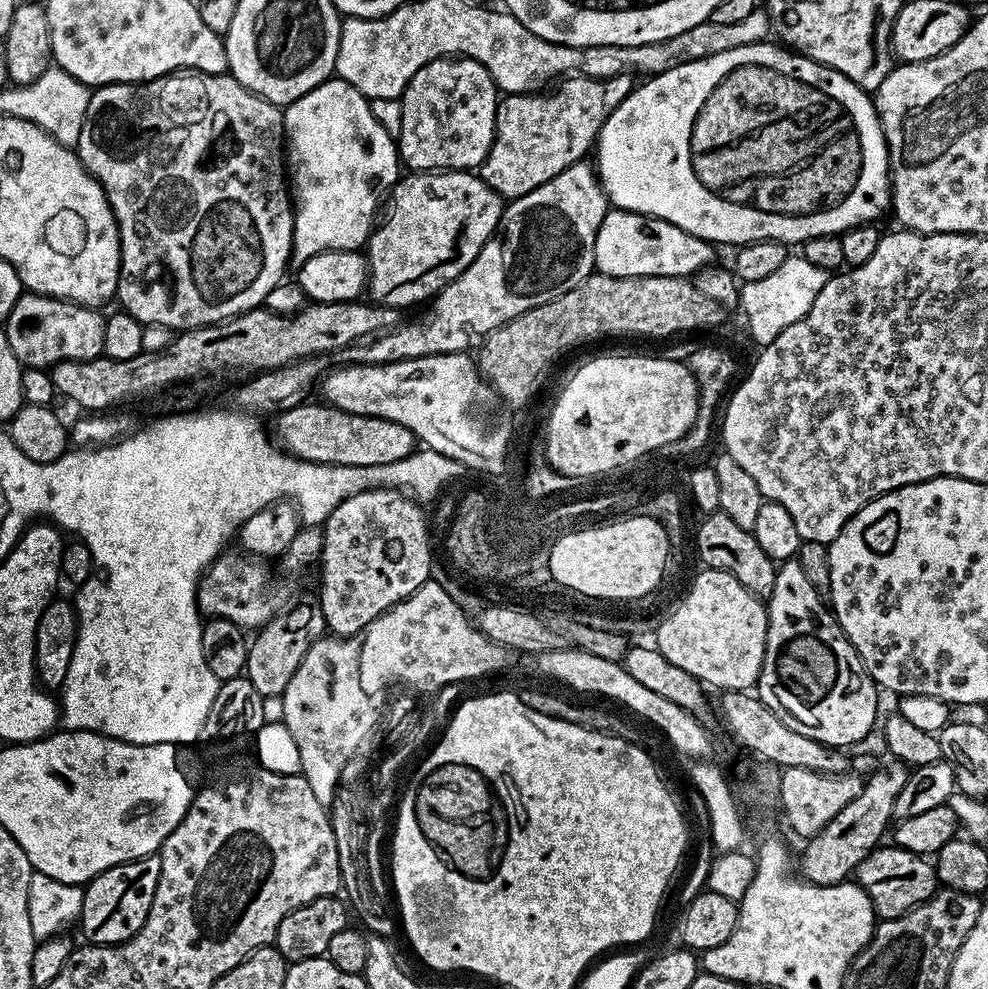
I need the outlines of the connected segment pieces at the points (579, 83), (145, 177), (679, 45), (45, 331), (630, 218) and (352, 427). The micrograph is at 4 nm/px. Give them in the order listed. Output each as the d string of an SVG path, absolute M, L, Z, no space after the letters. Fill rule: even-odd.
M624 72L605 80L588 75L572 74L561 79L551 89L552 96L508 94L497 103L496 133L478 175L505 201L530 194L571 164L583 161L584 155L593 151L606 118L632 93L634 81Z
M189 71L187 74L169 74L159 80L146 80L138 84L103 85L92 92L90 106L86 106L86 122L82 122L82 134L78 134L74 151L84 163L84 169L102 186L116 216L120 231L120 281L115 299L120 300L119 307L138 318L140 324L169 330L219 324L221 320L261 307L267 301L264 299L279 286L284 271L290 268L294 200L286 175L284 113L277 105L246 90L231 74L211 76L205 72Z
M760 10L754 14L746 14L746 18L742 18L737 24L715 24L709 18L703 24L694 26L690 30L682 30L682 34L674 34L674 38L669 40L627 49L626 56L638 71L648 72L644 74L665 72L686 62L694 62L702 58L710 58L714 54L722 54L722 50L730 50L743 44L759 44L765 39L764 28L766 32L766 16Z
M25 291L14 302L14 310L10 310L2 330L21 365L48 370L63 360L92 360L101 355L106 338L104 317L103 311L86 304Z
M613 207L606 214L606 218L602 218L602 226L598 226L598 238L594 242L594 258L596 259L595 271L602 276L683 276L688 278L700 268L704 268L713 263L714 258L712 258L712 251L714 251L714 248L709 241L698 238L689 232L683 232L682 229L674 226L670 222L660 220L656 216L644 216L640 212L628 212L624 208Z
M327 402L312 403L299 404L275 417L275 439L285 452L298 457L300 460L309 460L315 464L341 464L342 466L362 466L365 468L366 466L382 466L390 462L398 462L417 451L416 435L398 422L390 422L387 418L378 418L377 416L354 414L341 408L334 408Z

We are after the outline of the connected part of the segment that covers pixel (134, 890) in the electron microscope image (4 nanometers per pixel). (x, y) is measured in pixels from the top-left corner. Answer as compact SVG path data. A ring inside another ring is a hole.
M153 854L143 856L141 860L131 860L125 864L119 864L113 868L106 869L102 874L98 874L88 881L84 891L84 901L78 919L78 927L84 931L84 940L90 944L120 944L123 940L128 940L146 922L150 914L150 906L154 902L154 890L158 886L158 874L162 870L162 862L159 855Z

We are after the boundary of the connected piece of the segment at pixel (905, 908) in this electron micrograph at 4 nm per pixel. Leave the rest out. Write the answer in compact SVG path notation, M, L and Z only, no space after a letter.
M895 846L884 847L877 847L876 851L870 852L867 858L860 863L858 883L863 888L864 893L870 898L877 917L880 920L893 920L899 916L905 916L911 908L917 908L920 904L926 903L937 892L938 881L936 879L935 867L925 857L907 852L904 848Z

